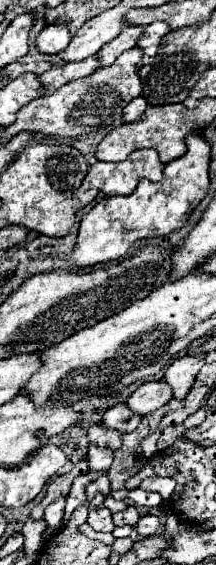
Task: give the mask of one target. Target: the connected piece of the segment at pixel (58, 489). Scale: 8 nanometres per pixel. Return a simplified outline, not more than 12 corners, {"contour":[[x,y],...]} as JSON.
{"contour":[[85,460],[71,472],[49,482],[45,498],[31,510],[31,518],[43,518],[55,498],[69,494],[73,480],[85,472]]}

